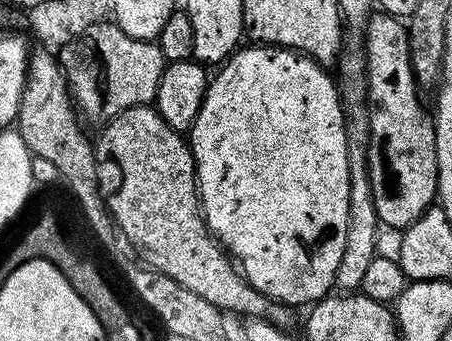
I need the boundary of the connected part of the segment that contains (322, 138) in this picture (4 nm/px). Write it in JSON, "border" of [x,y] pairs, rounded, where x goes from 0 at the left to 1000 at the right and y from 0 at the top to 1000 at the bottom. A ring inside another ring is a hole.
{"border":[[[546,129],[482,196],[460,238],[454,293],[436,352],[418,384],[423,455],[431,460],[431,543],[440,551],[440,598],[458,672],[476,689],[487,721],[513,760],[533,771],[533,801],[569,856],[637,900],[668,886],[697,891],[726,868],[741,839],[746,774],[754,774],[754,739],[763,739],[763,692],[772,645],[772,446],[768,443],[768,340],[750,258],[739,226],[721,217],[717,196],[659,147],[588,129]]]}

